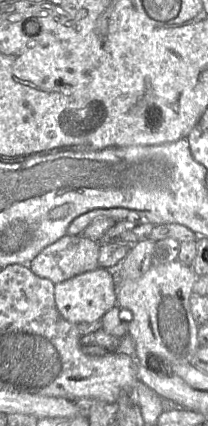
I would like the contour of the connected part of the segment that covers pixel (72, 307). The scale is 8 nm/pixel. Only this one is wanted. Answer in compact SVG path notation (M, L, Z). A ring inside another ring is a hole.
M96 268L78 274L55 284L54 298L59 313L68 322L79 324L100 320L104 314L117 305L115 273L106 268Z

